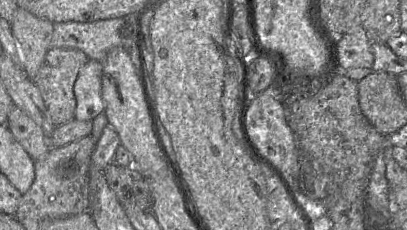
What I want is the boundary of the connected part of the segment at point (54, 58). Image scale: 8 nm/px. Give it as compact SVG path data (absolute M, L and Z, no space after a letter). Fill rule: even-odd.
M52 48L46 54L44 63L35 78L35 84L40 91L51 121L56 127L75 120L77 103L74 84L80 69L88 60L89 57L78 49Z

